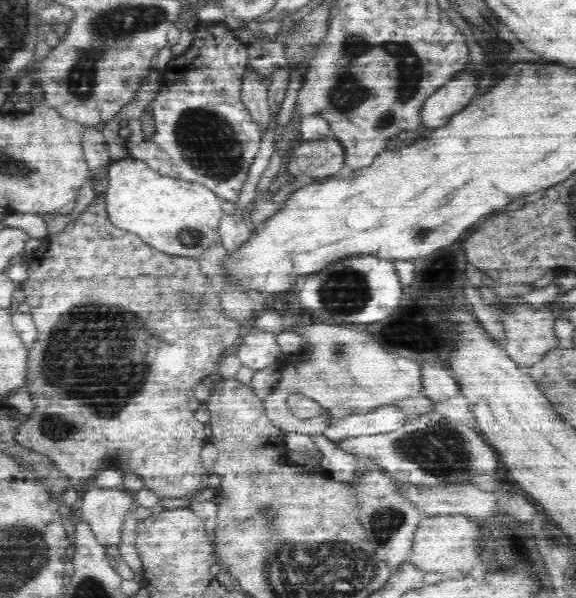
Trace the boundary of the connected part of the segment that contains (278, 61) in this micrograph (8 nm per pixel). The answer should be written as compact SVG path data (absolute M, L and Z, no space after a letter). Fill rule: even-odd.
M269 38L263 42L254 42L247 44L249 57L247 65L257 69L262 73L266 73L268 84L268 75L274 66L287 67L286 60L284 60L284 52L280 51L279 40Z

